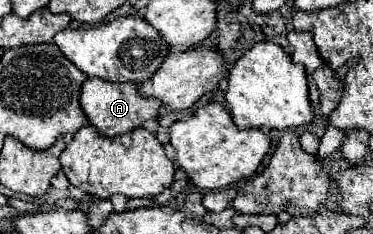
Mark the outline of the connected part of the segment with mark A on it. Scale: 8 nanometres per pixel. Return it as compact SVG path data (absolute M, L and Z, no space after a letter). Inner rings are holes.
M86 79L80 91L80 107L88 119L88 125L96 127L100 135L116 137L126 131L138 129L144 121L160 115L160 101L138 95L134 83L110 83L102 79Z

